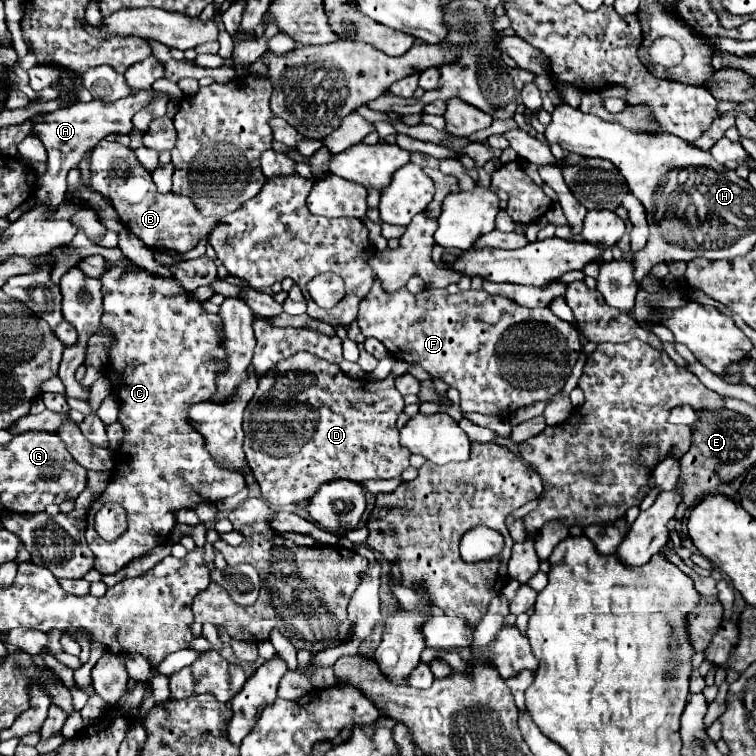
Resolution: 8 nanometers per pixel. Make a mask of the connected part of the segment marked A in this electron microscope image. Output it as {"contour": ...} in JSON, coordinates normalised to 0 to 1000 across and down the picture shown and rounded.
{"contour":[[[181,122],[176,127],[160,130],[155,135],[102,135],[91,143],[78,143],[73,148],[65,148],[60,153],[44,153],[41,156],[41,172],[52,185],[60,190],[65,201],[62,228],[49,238],[49,249],[44,254],[46,270],[67,270],[67,275],[78,275],[78,270],[86,267],[89,254],[89,228],[94,222],[102,222],[110,204],[123,196],[134,183],[142,177],[171,177],[171,161],[176,151],[181,151],[187,143],[192,143],[202,132],[205,122]]]}

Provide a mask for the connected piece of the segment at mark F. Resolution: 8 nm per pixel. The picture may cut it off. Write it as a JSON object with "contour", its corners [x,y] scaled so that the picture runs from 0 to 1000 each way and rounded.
{"contour":[[[499,370],[491,389],[475,402],[475,434],[485,447],[499,447],[520,474],[541,481],[557,481],[570,497],[589,503],[610,521],[607,540],[612,545],[634,545],[665,550],[705,532],[731,526],[742,513],[742,503],[753,500],[766,471],[766,442],[753,429],[739,423],[726,407],[708,407],[692,415],[692,405],[668,392],[649,392],[642,384],[618,384],[594,389],[591,384],[565,381],[546,392],[538,381],[512,389]]]}

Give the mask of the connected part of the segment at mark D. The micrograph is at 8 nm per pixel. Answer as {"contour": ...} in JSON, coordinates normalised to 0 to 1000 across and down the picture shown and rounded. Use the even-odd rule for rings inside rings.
{"contour":[[[396,466],[388,474],[372,476],[343,503],[343,513],[321,548],[321,595],[332,624],[345,646],[345,656],[358,669],[377,669],[411,659],[419,646],[443,632],[485,638],[493,632],[525,632],[541,619],[538,593],[528,587],[522,558],[533,542],[533,524],[522,516],[520,500],[509,503],[467,503],[456,497],[446,481],[419,474],[409,466]]]}

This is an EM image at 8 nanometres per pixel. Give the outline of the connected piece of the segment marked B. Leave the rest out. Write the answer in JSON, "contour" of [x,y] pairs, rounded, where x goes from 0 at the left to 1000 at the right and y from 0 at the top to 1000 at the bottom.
{"contour":[[[134,185],[120,206],[120,249],[142,259],[155,278],[163,299],[179,310],[200,331],[221,331],[245,336],[255,331],[266,315],[271,315],[290,288],[269,286],[250,259],[237,257],[210,257],[197,225],[187,220],[179,201],[157,188]]]}

